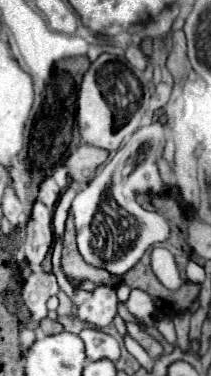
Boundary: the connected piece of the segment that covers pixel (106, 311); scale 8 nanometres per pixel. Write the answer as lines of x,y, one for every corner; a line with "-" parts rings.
55,242
53,248
53,274
57,274
57,282
61,286
61,290
69,296
69,300
75,306
75,312
79,316
79,320
89,322
97,328
105,328
113,322
115,314
117,314
117,296
115,296
115,288
109,284
101,284
95,286
93,290
83,290
73,286
67,276
61,272
59,268
61,262
61,244

